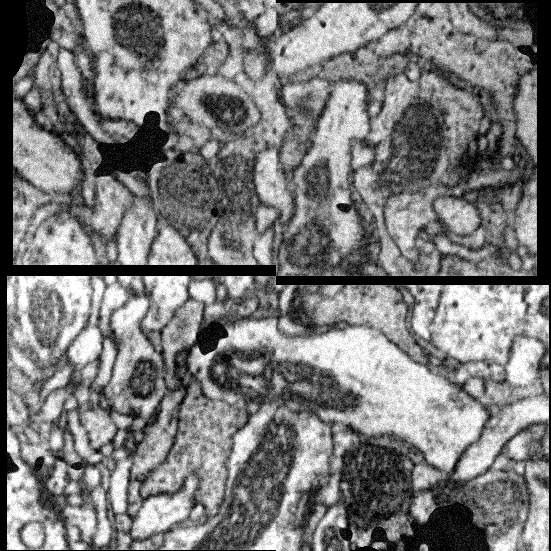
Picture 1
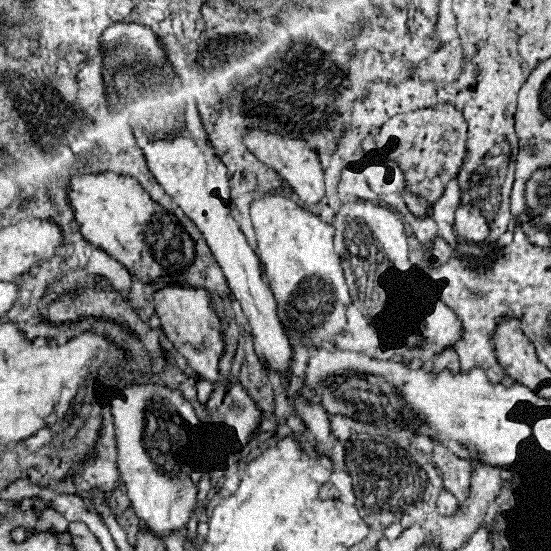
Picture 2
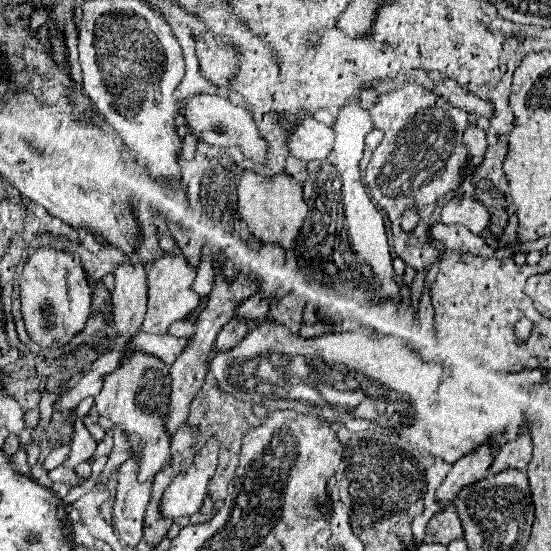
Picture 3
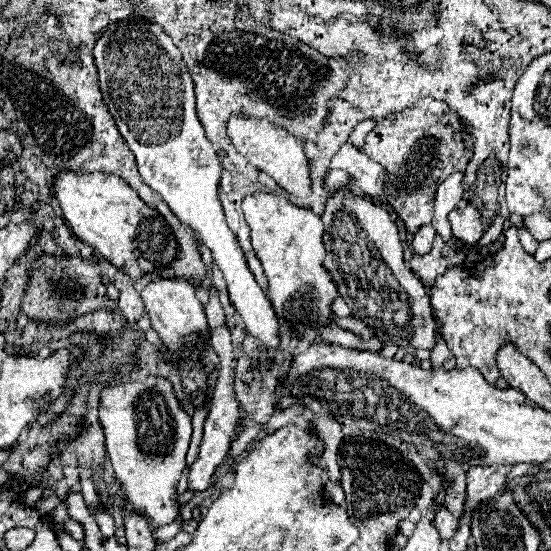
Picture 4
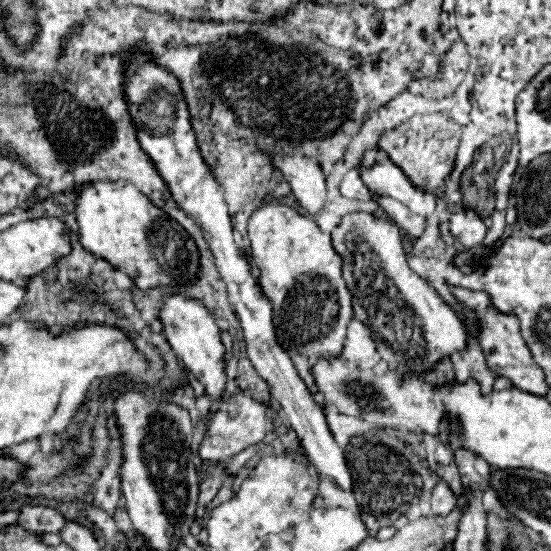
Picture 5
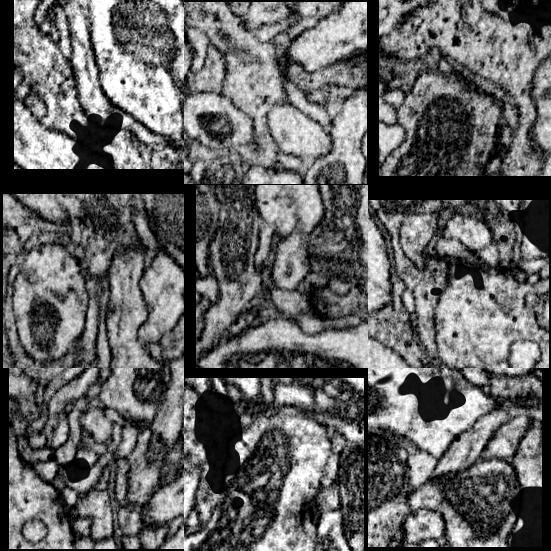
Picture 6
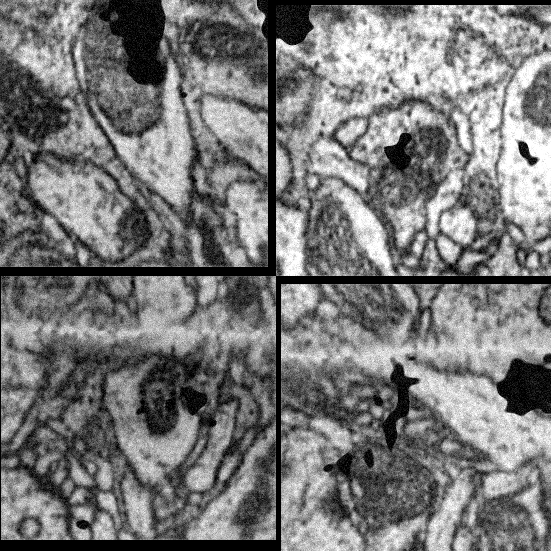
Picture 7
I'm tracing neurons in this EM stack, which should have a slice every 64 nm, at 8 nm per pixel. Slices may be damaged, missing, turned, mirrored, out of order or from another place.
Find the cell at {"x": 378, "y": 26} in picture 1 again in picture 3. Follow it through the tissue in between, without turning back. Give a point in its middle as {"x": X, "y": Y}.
{"x": 358, "y": 20}

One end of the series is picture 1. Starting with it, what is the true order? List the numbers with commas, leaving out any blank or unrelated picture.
1, 6, 3, 7, 4, 2, 5

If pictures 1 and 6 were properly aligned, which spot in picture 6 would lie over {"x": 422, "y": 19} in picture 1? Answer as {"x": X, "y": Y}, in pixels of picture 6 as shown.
{"x": 448, "y": 9}

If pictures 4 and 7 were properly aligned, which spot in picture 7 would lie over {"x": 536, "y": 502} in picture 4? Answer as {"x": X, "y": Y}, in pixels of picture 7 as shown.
{"x": 549, "y": 510}

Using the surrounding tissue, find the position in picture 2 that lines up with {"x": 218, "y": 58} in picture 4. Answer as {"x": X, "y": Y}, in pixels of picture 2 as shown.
{"x": 214, "y": 63}

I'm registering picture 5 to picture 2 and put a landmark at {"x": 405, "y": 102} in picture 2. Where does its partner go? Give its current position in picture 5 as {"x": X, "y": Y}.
{"x": 400, "y": 104}

